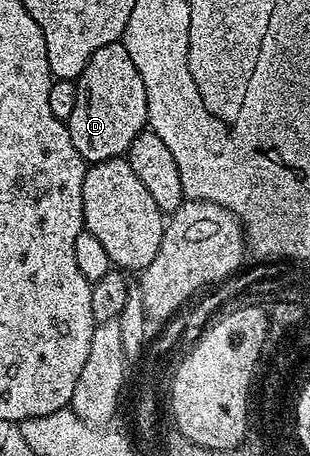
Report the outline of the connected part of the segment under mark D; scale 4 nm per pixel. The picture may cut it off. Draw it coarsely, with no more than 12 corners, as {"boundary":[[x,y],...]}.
{"boundary":[[119,41],[74,80],[65,124],[90,165],[147,130],[148,93]]}

